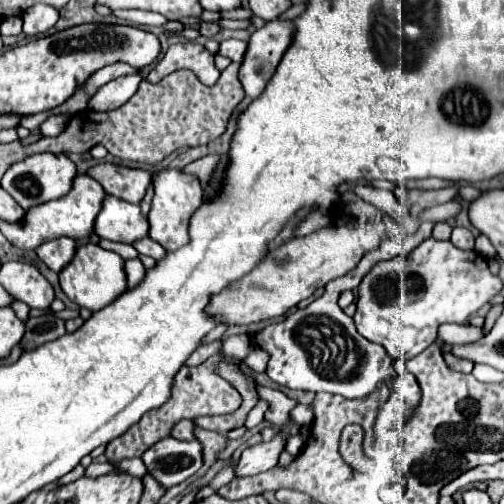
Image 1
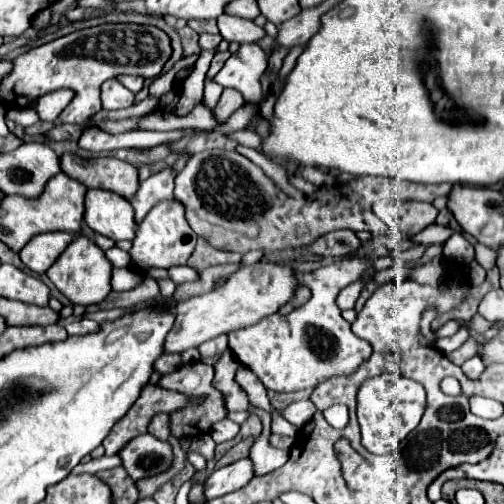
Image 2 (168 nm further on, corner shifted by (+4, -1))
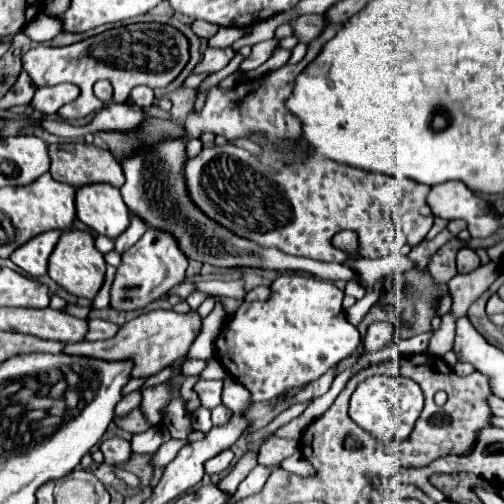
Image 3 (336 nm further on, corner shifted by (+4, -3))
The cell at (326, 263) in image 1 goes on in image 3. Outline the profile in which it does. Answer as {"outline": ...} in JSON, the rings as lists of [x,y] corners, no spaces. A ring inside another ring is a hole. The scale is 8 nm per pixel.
{"outline":[[[156,309],[150,313],[142,313],[136,319],[128,321],[116,337],[106,341],[82,341],[82,343],[70,343],[64,347],[66,355],[80,355],[80,357],[96,357],[100,361],[132,361],[132,379],[138,377],[152,377],[164,367],[172,365],[176,359],[186,357],[190,345],[198,337],[202,327],[202,321],[196,311],[188,315],[180,315],[176,311],[164,311]]]}

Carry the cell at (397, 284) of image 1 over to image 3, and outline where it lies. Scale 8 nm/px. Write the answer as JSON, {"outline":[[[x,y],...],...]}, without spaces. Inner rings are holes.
{"outline":[[[372,323],[366,333],[366,353],[374,353],[386,347],[392,341],[392,325],[390,323]]]}

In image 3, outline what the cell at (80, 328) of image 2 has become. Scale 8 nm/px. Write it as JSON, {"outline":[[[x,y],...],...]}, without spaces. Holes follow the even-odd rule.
{"outline":[[[92,319],[90,321],[90,331],[86,341],[98,341],[98,339],[110,339],[118,333],[120,325],[110,323],[110,321],[102,321],[102,319]]]}

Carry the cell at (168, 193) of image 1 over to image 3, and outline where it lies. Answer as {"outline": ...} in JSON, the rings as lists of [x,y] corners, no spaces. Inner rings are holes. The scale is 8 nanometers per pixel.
{"outline":[[[148,229],[136,245],[122,253],[122,263],[116,269],[116,277],[110,289],[110,307],[116,311],[136,311],[162,299],[168,291],[184,281],[188,259],[176,245],[176,239],[168,233]]]}

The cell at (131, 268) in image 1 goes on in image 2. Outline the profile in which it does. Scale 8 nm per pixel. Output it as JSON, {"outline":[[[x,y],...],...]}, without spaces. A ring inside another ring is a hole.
{"outline":[[[114,269],[112,271],[112,289],[114,291],[130,291],[138,285],[142,285],[144,275],[140,275],[134,269]]]}

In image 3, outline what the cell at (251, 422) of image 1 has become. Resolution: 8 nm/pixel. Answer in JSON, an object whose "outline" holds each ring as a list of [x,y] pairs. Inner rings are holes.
{"outline":[[[218,405],[216,409],[210,409],[210,413],[212,413],[214,425],[224,425],[228,421],[228,417],[232,417],[232,411],[226,405]]]}

